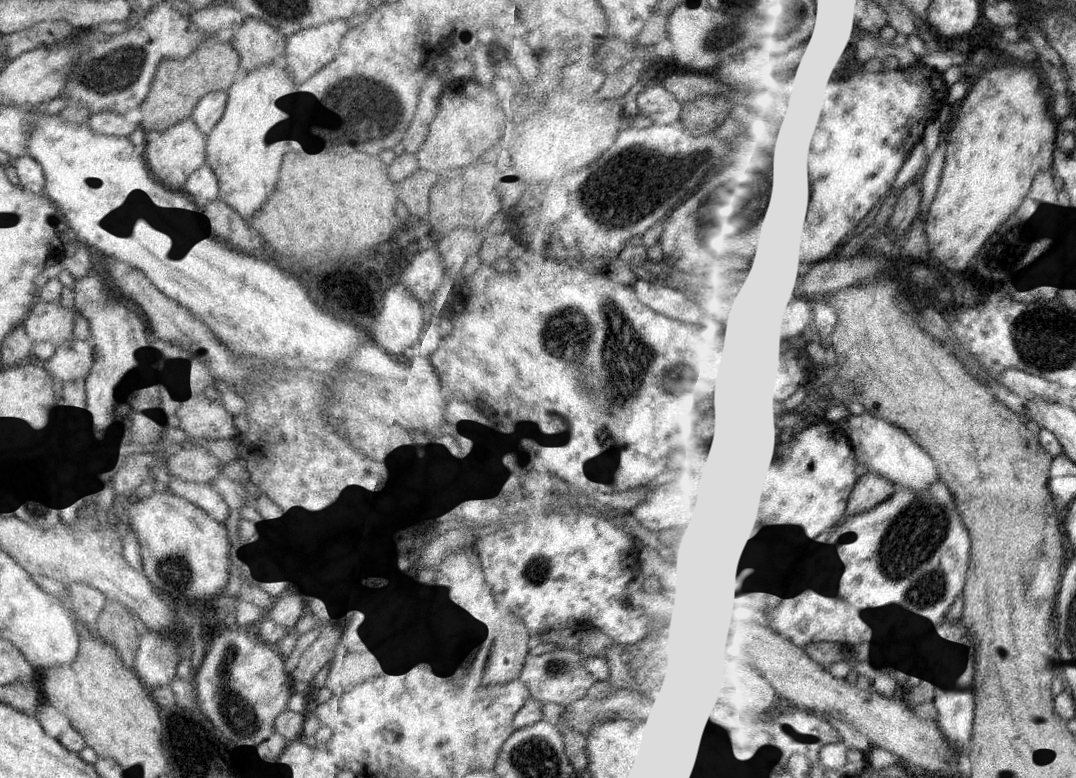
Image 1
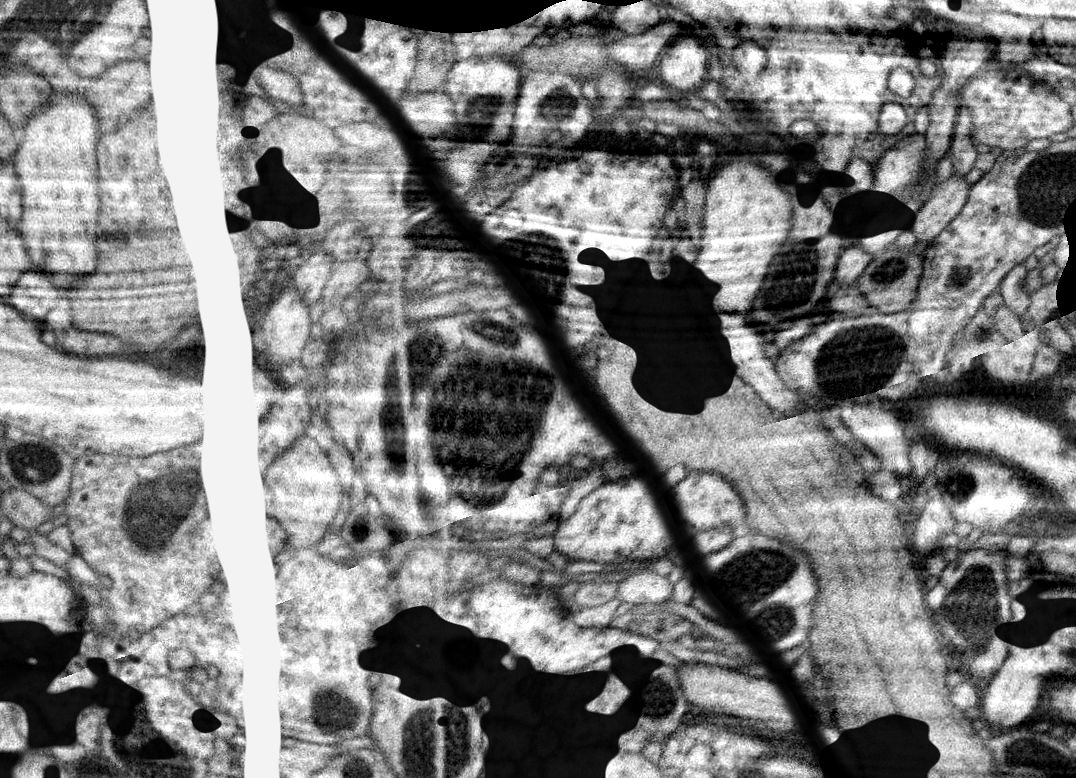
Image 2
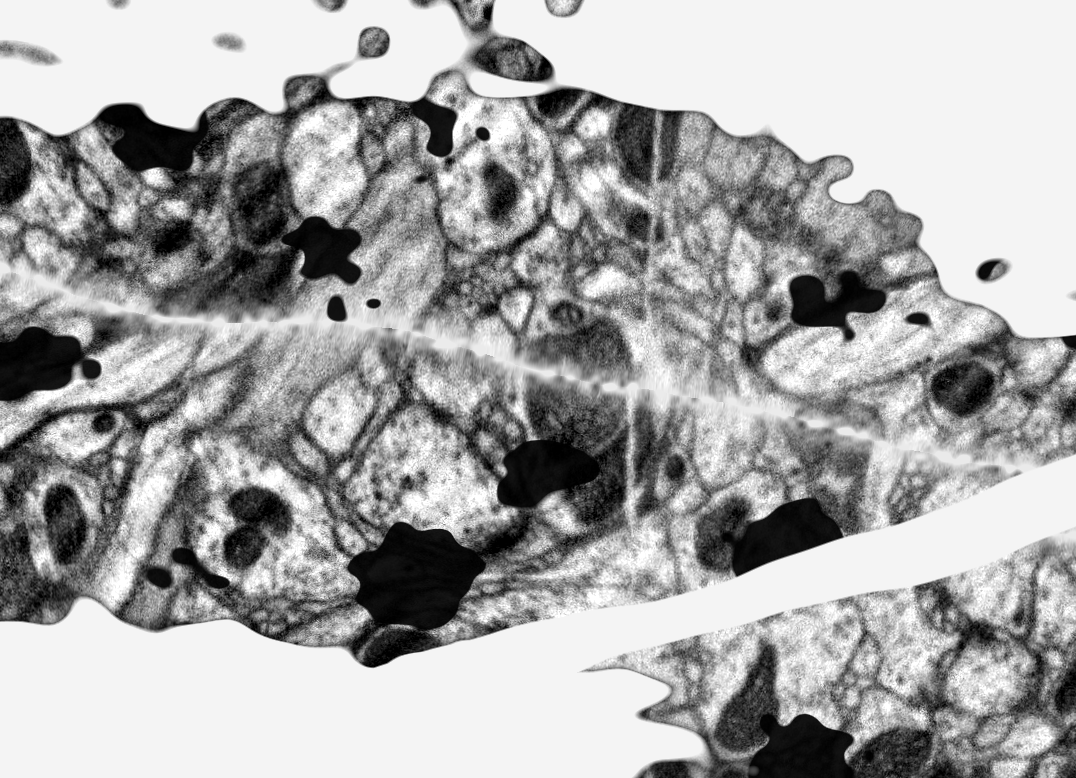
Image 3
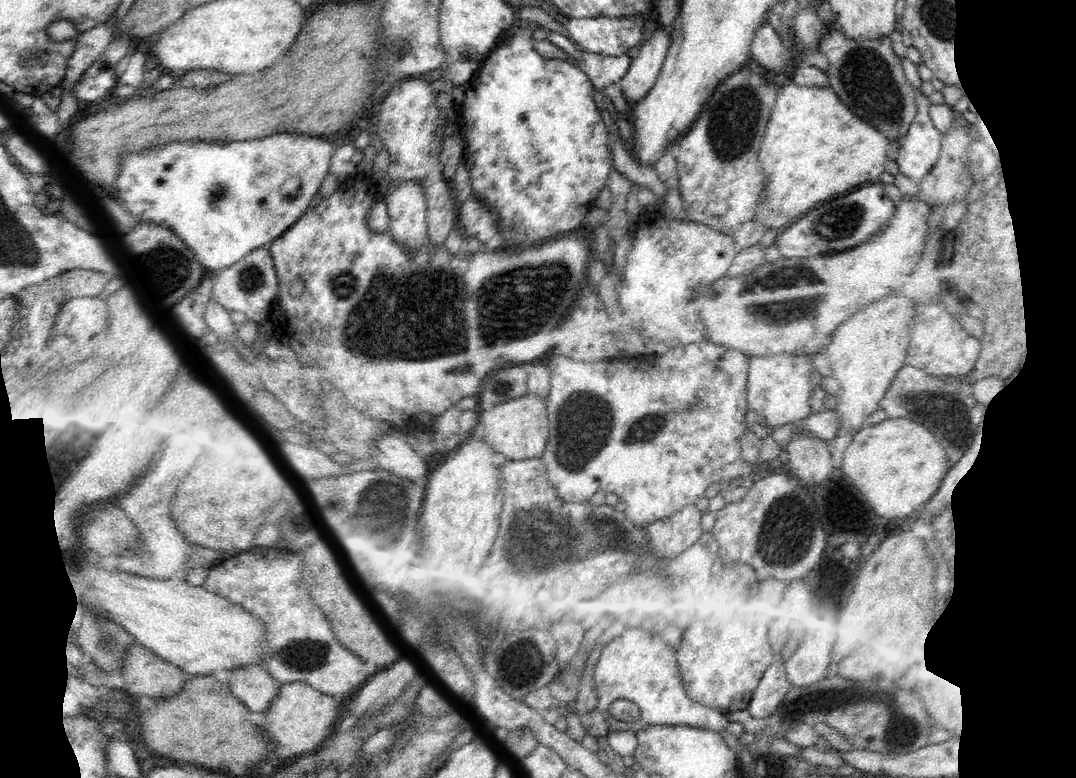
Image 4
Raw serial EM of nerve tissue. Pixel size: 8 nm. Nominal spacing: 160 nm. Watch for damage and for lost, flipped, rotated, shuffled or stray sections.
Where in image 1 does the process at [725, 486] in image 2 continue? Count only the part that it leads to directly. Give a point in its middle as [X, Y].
[883, 447]

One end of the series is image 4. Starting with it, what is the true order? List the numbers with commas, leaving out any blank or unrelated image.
4, 3, 2, 1

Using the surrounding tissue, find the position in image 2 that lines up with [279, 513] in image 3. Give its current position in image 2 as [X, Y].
[740, 573]

